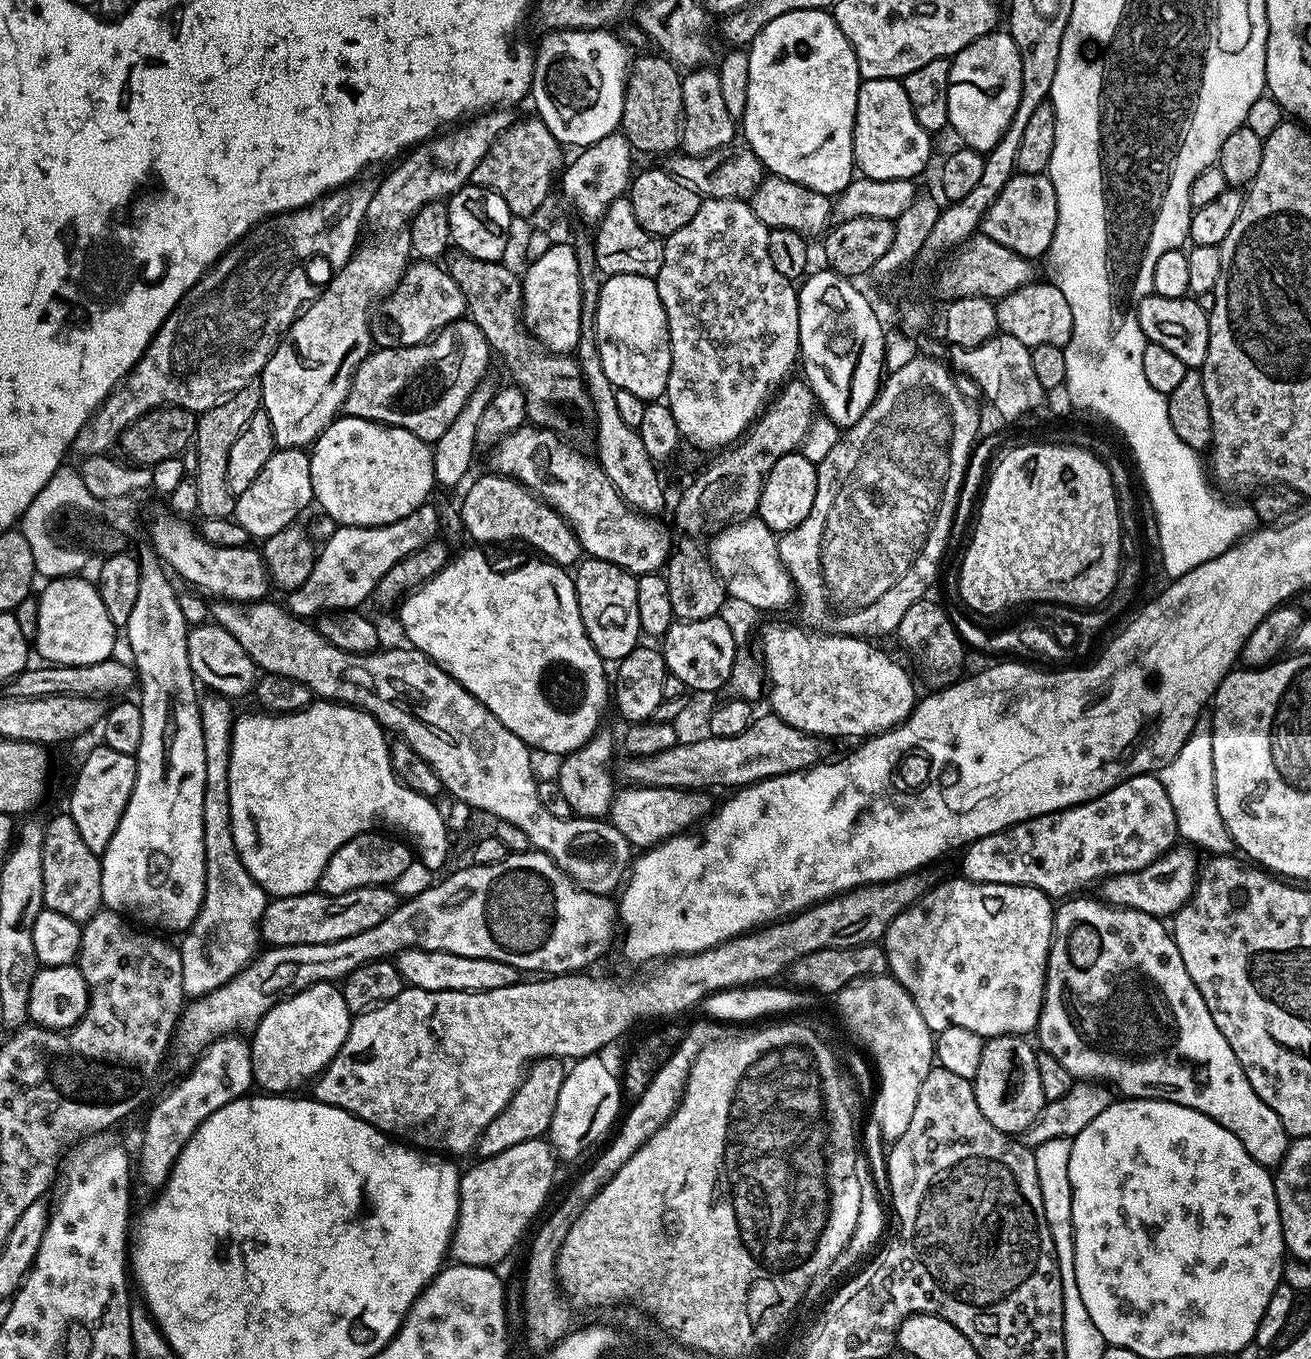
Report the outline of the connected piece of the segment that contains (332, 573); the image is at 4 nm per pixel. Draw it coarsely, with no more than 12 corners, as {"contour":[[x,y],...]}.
{"contour":[[431,503],[382,526],[336,526],[287,611],[359,609],[382,574],[437,539]]}

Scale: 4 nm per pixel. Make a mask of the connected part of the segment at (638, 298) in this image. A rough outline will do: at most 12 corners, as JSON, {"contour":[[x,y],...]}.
{"contour":[[653,277],[601,283],[596,345],[613,388],[667,393],[666,310]]}

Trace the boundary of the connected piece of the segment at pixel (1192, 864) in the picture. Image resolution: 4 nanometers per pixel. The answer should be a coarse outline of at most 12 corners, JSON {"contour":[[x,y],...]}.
{"contour":[[1191,847],[1098,888],[1103,903],[1171,917],[1196,889]]}

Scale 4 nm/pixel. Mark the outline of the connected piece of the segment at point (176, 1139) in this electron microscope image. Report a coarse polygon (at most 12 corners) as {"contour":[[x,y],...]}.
{"contour":[[209,1044],[147,1109],[138,1184],[163,1188],[214,1110],[253,1091],[252,1045]]}

